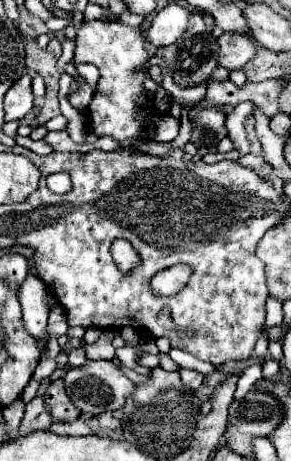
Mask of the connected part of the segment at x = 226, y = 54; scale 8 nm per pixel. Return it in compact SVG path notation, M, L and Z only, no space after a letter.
M225 33L217 39L217 43L219 43L219 65L229 71L241 69L255 55L253 41L243 35Z

